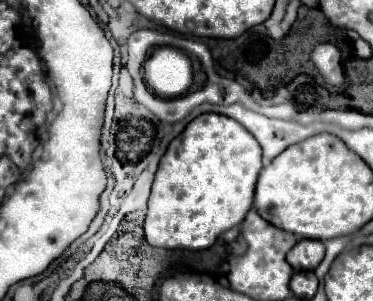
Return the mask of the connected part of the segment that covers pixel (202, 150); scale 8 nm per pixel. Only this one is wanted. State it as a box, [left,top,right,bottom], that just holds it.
[144,114,262,250]

